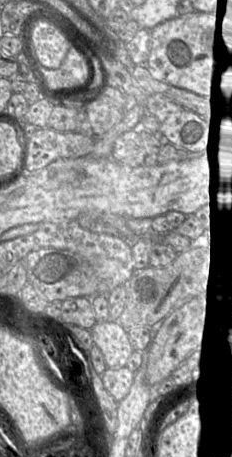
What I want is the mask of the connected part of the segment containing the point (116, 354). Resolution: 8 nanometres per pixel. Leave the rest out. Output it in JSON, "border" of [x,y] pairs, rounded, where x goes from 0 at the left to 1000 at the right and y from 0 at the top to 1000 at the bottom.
{"border":[[[491,702],[414,707],[388,729],[405,753],[435,766],[461,805],[513,807],[547,799],[578,770],[552,724]]]}

